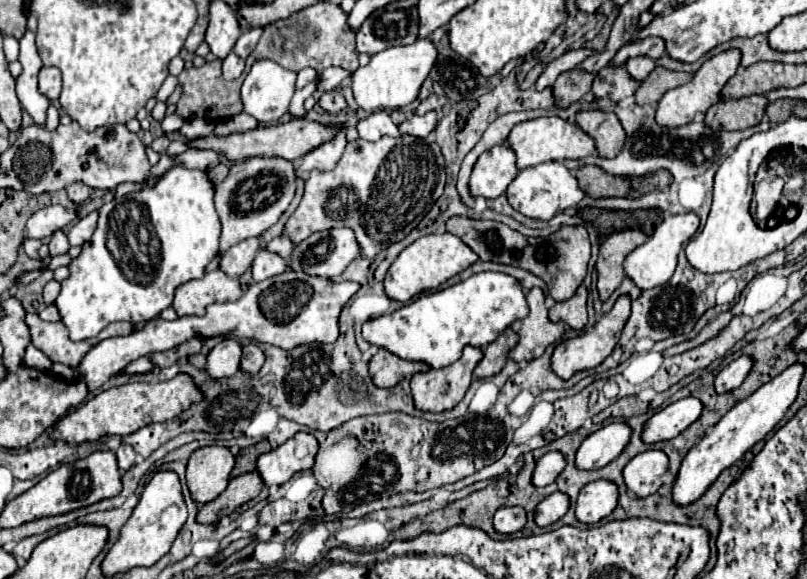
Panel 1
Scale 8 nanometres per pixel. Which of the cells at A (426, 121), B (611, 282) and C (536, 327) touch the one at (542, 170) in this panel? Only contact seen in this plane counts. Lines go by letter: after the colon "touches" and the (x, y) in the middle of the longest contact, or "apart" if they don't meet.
A: apart
B: apart
C: apart

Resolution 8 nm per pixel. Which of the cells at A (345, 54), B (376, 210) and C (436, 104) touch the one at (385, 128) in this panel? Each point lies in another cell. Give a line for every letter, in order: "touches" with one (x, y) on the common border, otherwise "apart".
A: apart
B: touches (379, 138)
C: apart

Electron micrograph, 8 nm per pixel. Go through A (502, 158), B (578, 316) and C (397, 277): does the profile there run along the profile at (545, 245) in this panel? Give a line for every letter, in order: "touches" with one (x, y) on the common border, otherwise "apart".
A: apart
B: touches (570, 297)
C: touches (464, 242)

